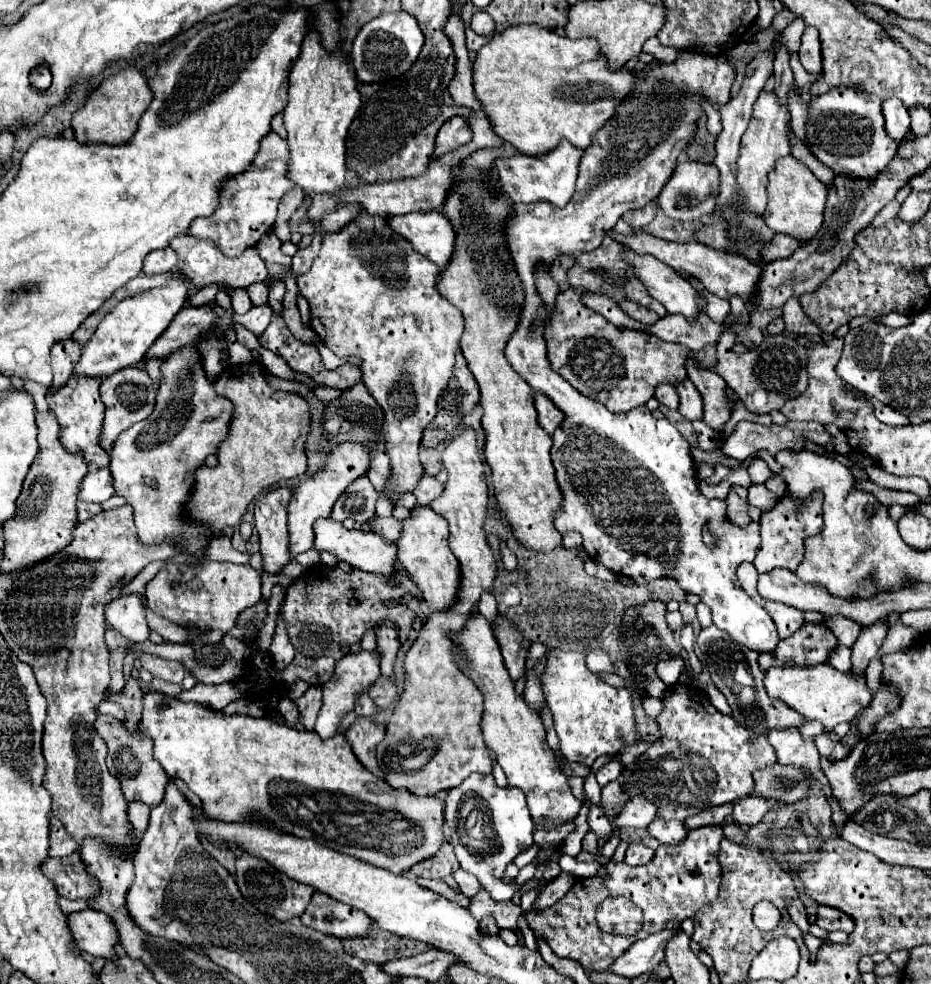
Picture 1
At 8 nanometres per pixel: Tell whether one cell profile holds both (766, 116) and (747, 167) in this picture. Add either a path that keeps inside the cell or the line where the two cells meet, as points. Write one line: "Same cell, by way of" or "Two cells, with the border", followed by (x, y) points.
Same cell, by way of (764, 144)

